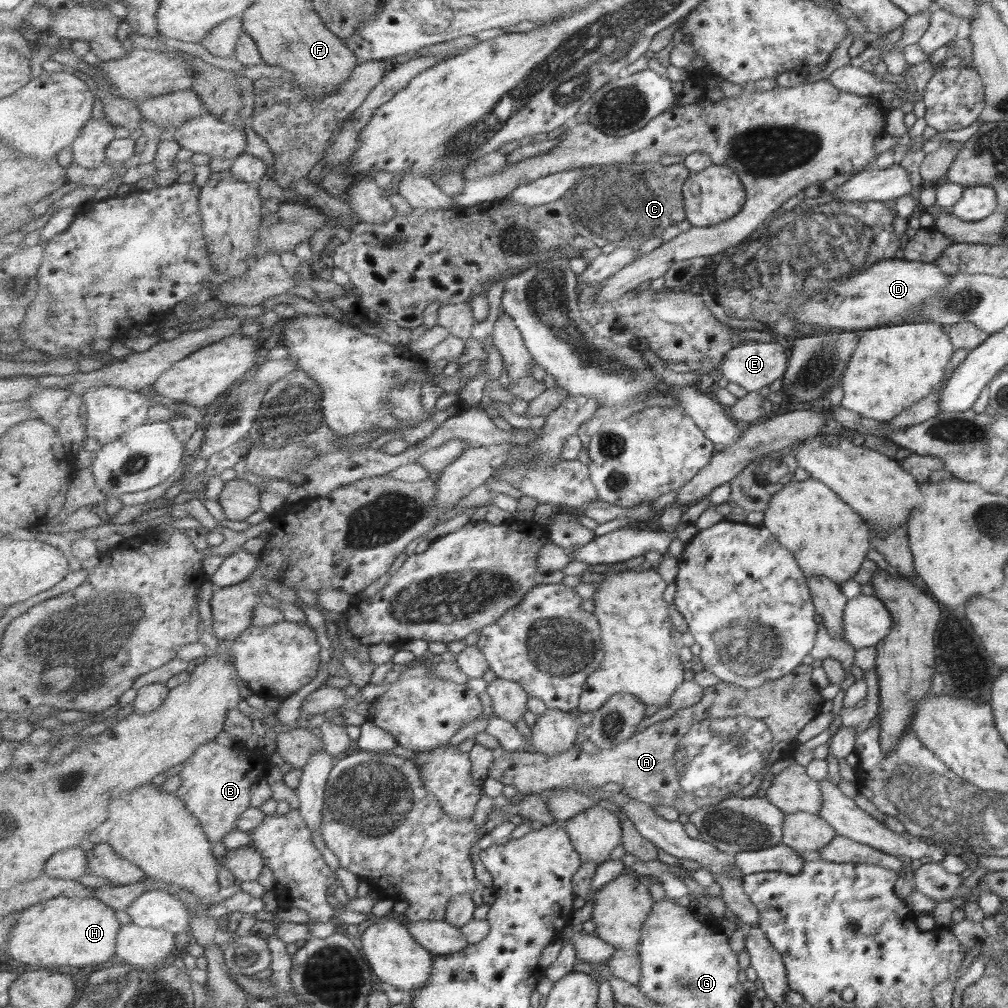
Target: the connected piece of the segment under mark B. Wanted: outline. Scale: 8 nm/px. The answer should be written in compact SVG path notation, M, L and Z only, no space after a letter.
M210 740L207 744L197 749L197 752L183 764L184 768L179 774L182 785L176 792L176 795L185 803L189 812L200 820L201 826L212 842L223 842L223 838L237 828L237 818L251 808L251 786L259 784L263 778L263 772L267 770L265 764L253 764L253 770L247 774L247 754L237 754L237 750L231 745L221 745Z

